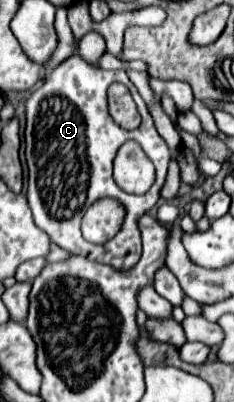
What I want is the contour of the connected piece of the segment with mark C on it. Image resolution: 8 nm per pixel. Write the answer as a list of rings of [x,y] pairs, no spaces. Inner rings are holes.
[[[80,55],[68,57],[68,61],[52,69],[44,83],[26,99],[24,141],[28,165],[26,199],[34,213],[34,223],[68,253],[88,257],[90,261],[104,263],[114,269],[132,269],[142,255],[142,241],[140,231],[136,229],[136,217],[150,211],[158,203],[160,187],[164,185],[166,169],[170,163],[170,149],[158,135],[148,107],[128,75],[124,71],[104,71],[96,65],[86,63]],[[114,81],[126,85],[134,103],[138,105],[142,123],[134,131],[118,127],[108,113],[106,89]],[[126,141],[136,141],[156,167],[156,181],[144,195],[124,193],[112,179],[112,161],[116,157],[116,151]],[[102,195],[114,195],[126,209],[126,215],[124,225],[116,233],[116,237],[112,237],[104,245],[94,245],[84,241],[84,237],[80,235],[80,221],[84,211]]]

